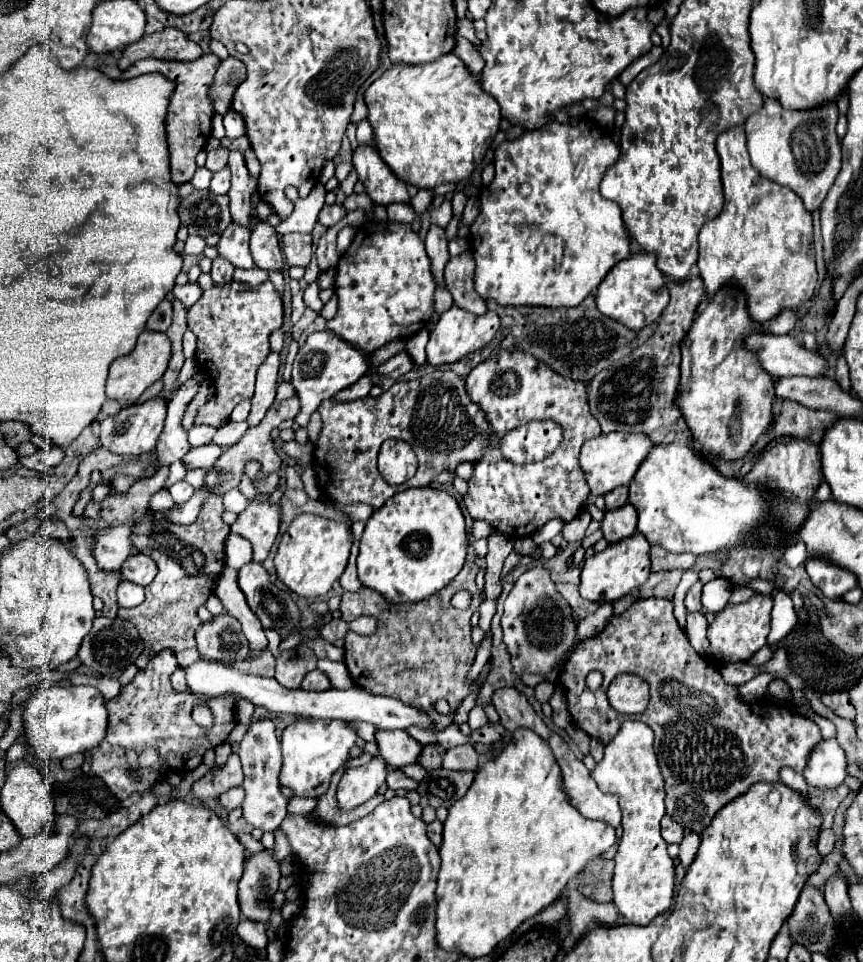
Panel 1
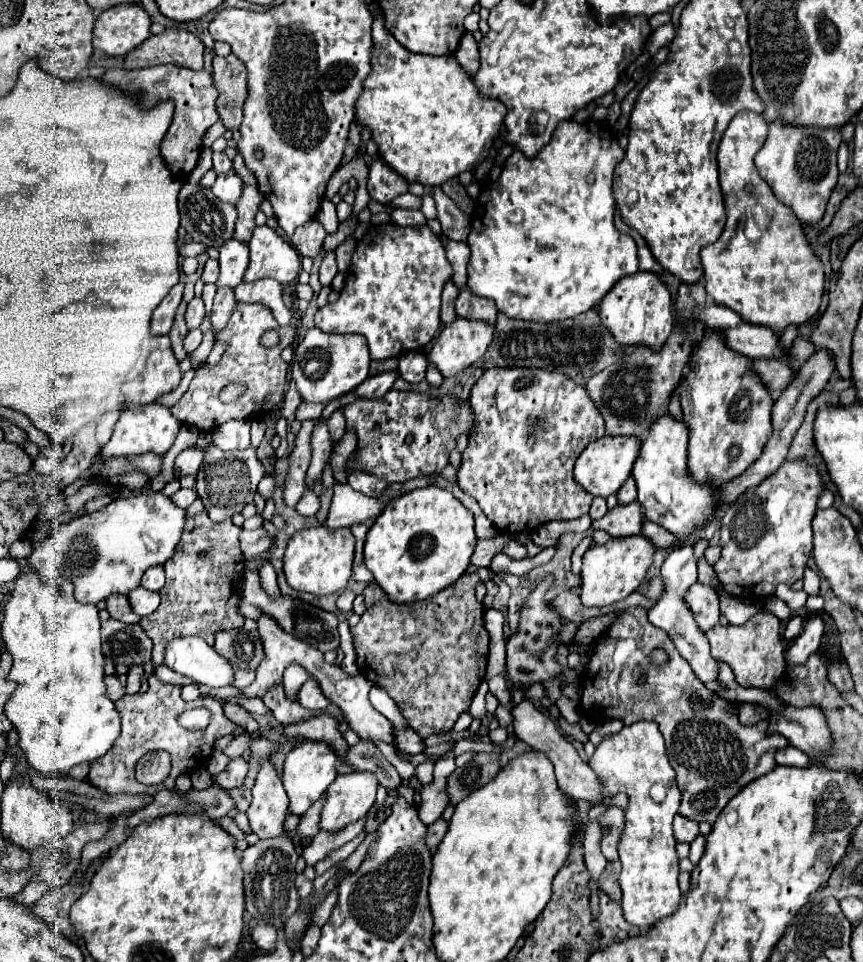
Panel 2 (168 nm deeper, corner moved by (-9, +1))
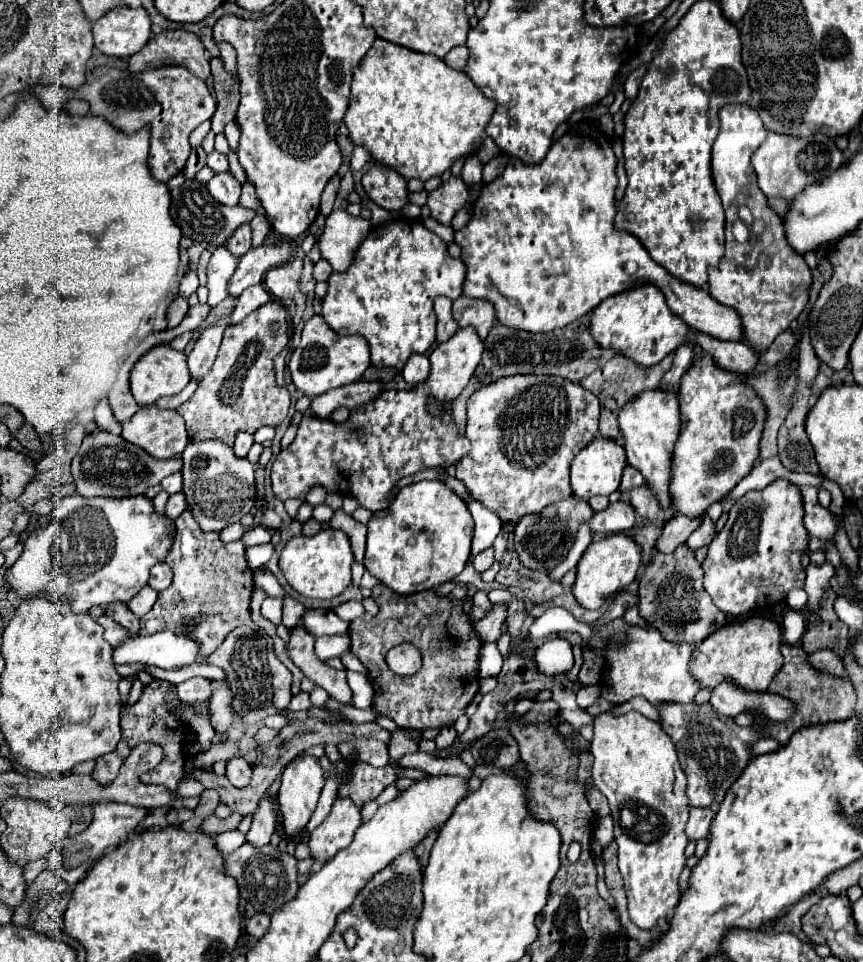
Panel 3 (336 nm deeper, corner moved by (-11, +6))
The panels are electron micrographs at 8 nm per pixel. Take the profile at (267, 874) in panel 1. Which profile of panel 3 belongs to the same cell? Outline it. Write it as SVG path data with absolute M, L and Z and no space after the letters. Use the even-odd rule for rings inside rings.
M244 843L242 847L238 847L234 853L230 853L226 857L226 869L232 877L236 877L240 897L244 901L252 903L256 911L268 913L268 915L272 915L274 911L278 911L282 905L290 903L296 897L296 893L300 889L296 863L298 863L298 859L294 855L280 851L278 847L258 849L250 843ZM260 851L266 851L266 855L262 855Z

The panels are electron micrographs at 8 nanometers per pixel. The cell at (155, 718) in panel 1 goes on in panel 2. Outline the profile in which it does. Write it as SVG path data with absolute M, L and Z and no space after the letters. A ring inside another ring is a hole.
M152 674L148 678L148 692L144 692L144 694L138 692L134 696L128 696L128 694L122 696L116 702L116 710L120 712L120 718L122 718L122 734L120 734L116 746L104 758L96 758L96 762L90 762L90 774L88 774L90 784L108 794L122 794L122 792L156 794L160 790L172 790L174 782L180 774L184 774L192 768L200 768L208 762L210 752L214 750L214 744L218 738L232 734L236 730L236 724L224 716L224 708L222 708L220 700L216 700L212 696L200 696L196 702L184 702L180 698L180 686L164 684L156 678L156 674ZM188 708L208 708L212 712L210 724L198 732L182 728L176 722L176 718L178 718L178 714L182 714ZM150 750L166 750L172 756L172 772L168 774L168 778L164 782L160 782L156 786L140 784L134 778L136 762L142 758L142 754L146 754Z

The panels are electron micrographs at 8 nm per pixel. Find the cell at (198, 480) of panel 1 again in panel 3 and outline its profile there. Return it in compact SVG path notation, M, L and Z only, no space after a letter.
M176 473L176 475L170 475L162 481L162 489L168 491L168 493L178 493L182 489L182 473Z

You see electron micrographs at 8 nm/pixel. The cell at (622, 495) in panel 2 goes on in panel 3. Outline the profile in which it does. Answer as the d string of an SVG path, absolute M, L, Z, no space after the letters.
M630 465L624 469L622 483L620 483L620 493L630 493L632 489L638 489L638 485L644 485L644 477L640 475L638 469L632 469Z

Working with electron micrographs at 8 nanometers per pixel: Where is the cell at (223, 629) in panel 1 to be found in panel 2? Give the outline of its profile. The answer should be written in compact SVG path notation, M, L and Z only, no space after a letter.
M244 628L216 632L214 650L226 658L234 670L256 670L264 660L264 648L260 636L246 632Z

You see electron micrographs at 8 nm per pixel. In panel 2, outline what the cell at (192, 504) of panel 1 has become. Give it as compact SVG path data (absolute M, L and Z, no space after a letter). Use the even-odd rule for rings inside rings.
M144 490L130 498L114 498L110 504L102 506L100 510L82 514L70 522L60 522L48 538L32 544L32 554L26 558L26 562L32 570L38 572L44 584L56 580L56 574L62 572L62 576L74 584L74 598L78 602L98 604L112 594L128 596L130 590L140 586L140 578L148 568L164 566L164 562L172 558L176 542L180 542L184 520L186 520L186 510L172 506L168 496L164 496L162 492L154 494L150 490ZM88 554L92 556L90 562L86 562Z

